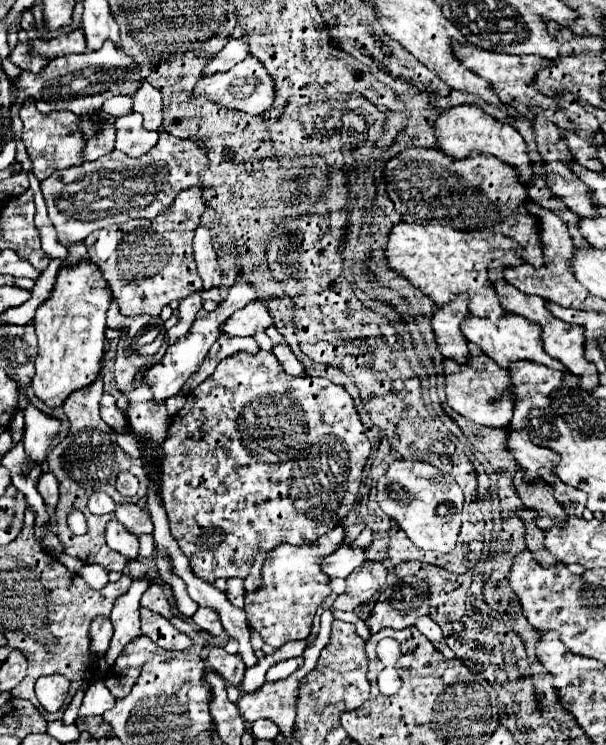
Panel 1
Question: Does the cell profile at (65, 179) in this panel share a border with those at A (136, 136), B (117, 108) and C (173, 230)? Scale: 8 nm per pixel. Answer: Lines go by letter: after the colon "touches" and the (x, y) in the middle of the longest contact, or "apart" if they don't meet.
A: touches (137, 156)
B: apart
C: touches (143, 218)

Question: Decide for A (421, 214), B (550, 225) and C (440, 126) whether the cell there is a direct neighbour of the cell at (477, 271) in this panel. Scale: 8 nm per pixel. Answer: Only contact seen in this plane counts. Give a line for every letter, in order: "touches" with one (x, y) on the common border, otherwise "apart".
A: touches (434, 224)
B: touches (513, 266)
C: apart

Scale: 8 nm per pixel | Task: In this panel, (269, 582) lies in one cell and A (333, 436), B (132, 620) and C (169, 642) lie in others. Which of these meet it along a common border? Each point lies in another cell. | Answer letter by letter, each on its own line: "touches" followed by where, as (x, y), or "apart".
A: touches (305, 542)
B: apart
C: apart

